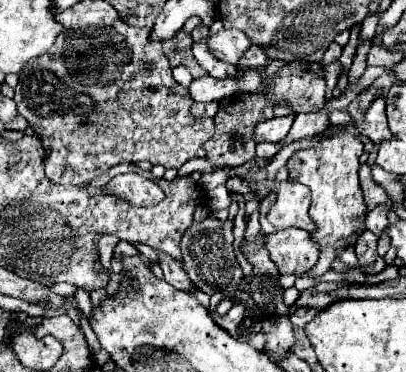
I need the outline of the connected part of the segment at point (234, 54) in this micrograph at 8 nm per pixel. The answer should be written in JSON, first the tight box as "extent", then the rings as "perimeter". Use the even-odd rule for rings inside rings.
{"extent":[208,29,252,65],"perimeter":[[[220,29],[218,33],[210,33],[208,37],[208,49],[210,53],[224,61],[224,63],[232,63],[236,65],[240,55],[250,47],[252,43],[248,41],[248,37],[244,37],[244,33],[240,33],[240,29]]]}

